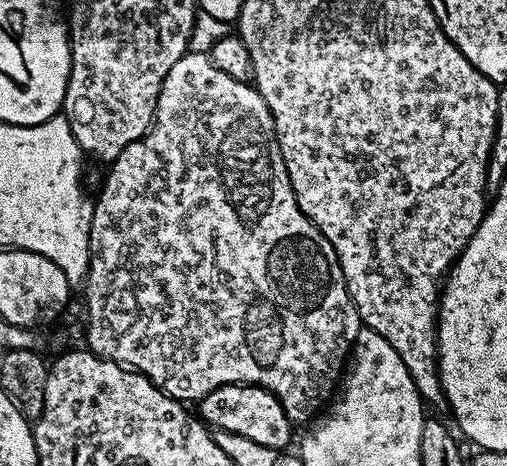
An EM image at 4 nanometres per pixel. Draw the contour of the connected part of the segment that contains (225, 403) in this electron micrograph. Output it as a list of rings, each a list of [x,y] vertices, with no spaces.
[[[227,383],[218,387],[198,400],[197,415],[208,428],[228,431],[241,437],[249,437],[260,445],[269,445],[280,449],[291,439],[293,424],[287,418],[285,409],[279,404],[279,398],[266,387]]]

